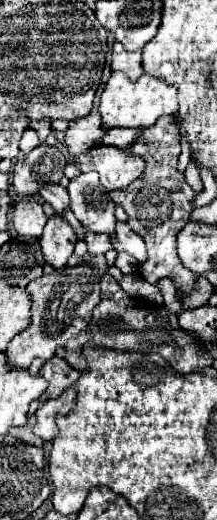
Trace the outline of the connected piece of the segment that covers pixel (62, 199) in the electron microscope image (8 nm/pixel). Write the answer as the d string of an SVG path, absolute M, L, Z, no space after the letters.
M47 184L47 186L41 186L39 196L55 208L55 214L57 214L57 216L59 216L65 208L69 208L69 196L67 196L67 190L65 190L63 186L59 186L59 184Z

